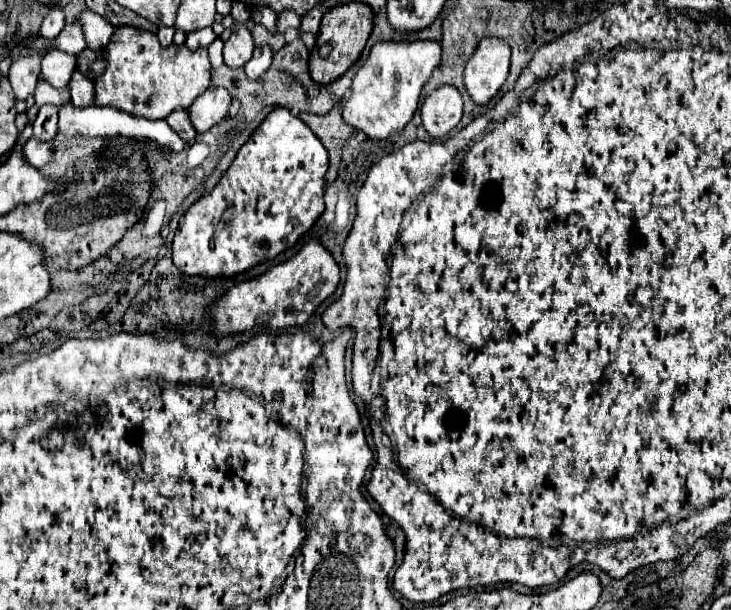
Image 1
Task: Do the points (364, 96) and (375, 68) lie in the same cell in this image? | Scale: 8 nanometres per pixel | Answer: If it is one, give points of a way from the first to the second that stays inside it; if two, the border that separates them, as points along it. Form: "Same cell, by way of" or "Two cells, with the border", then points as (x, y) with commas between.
Same cell, by way of (371, 90)

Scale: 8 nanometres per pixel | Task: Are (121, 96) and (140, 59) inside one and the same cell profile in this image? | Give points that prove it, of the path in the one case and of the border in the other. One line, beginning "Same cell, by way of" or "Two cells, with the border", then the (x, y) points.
Same cell, by way of (131, 77)

